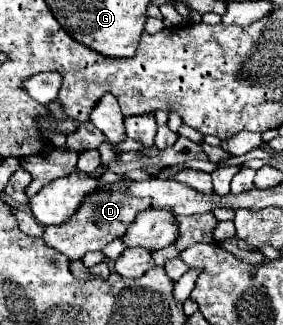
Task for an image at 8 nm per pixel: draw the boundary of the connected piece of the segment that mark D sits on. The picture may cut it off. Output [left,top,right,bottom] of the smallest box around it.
[43,178,151,260]

